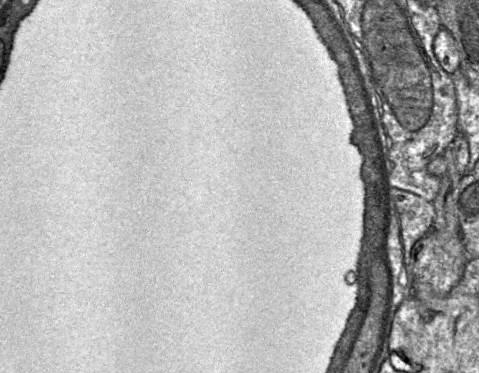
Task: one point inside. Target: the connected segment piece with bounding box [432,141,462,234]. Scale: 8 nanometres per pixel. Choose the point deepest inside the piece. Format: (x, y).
(446, 220)

